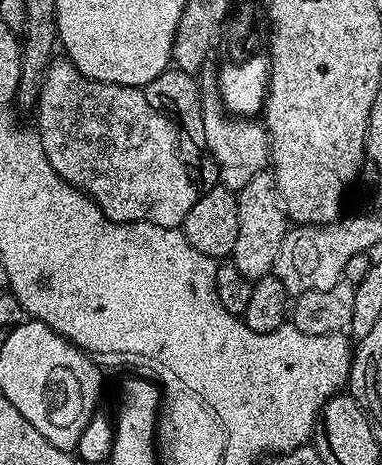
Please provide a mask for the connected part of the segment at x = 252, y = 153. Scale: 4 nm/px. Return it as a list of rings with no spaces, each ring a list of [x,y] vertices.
[[[205,69],[200,72],[201,112],[203,113],[203,133],[207,141],[207,149],[215,157],[220,186],[231,192],[239,192],[251,177],[262,174],[270,166],[269,132],[260,122],[252,118],[237,118],[229,114],[221,103],[220,93],[217,91],[216,70]]]

